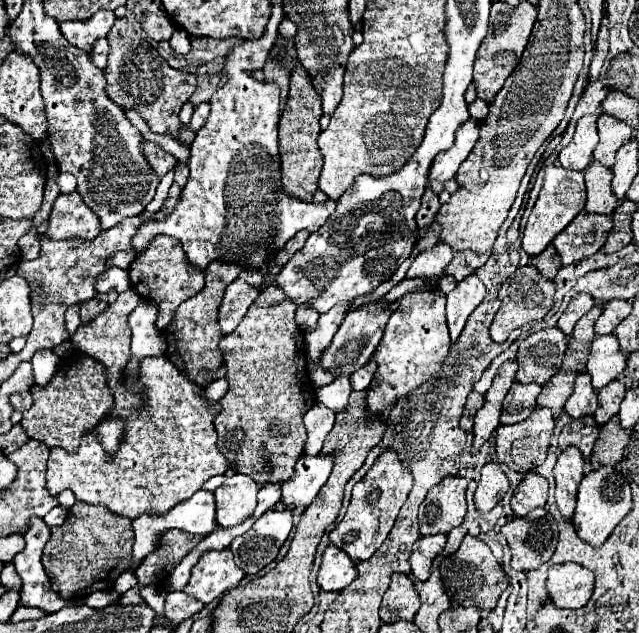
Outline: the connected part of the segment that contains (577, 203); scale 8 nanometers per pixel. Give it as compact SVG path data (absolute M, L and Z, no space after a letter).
M546 166L544 172L544 184L542 190L538 194L538 200L532 208L532 214L528 218L528 224L524 228L524 236L522 236L522 250L528 256L536 256L540 254L558 232L562 232L572 218L584 210L584 202L586 202L586 188L584 188L584 176L578 170L566 170L562 166Z

